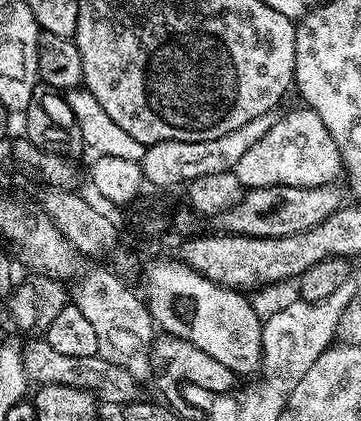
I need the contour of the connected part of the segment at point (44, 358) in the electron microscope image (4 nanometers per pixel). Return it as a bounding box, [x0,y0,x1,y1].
[22,337,137,405]

